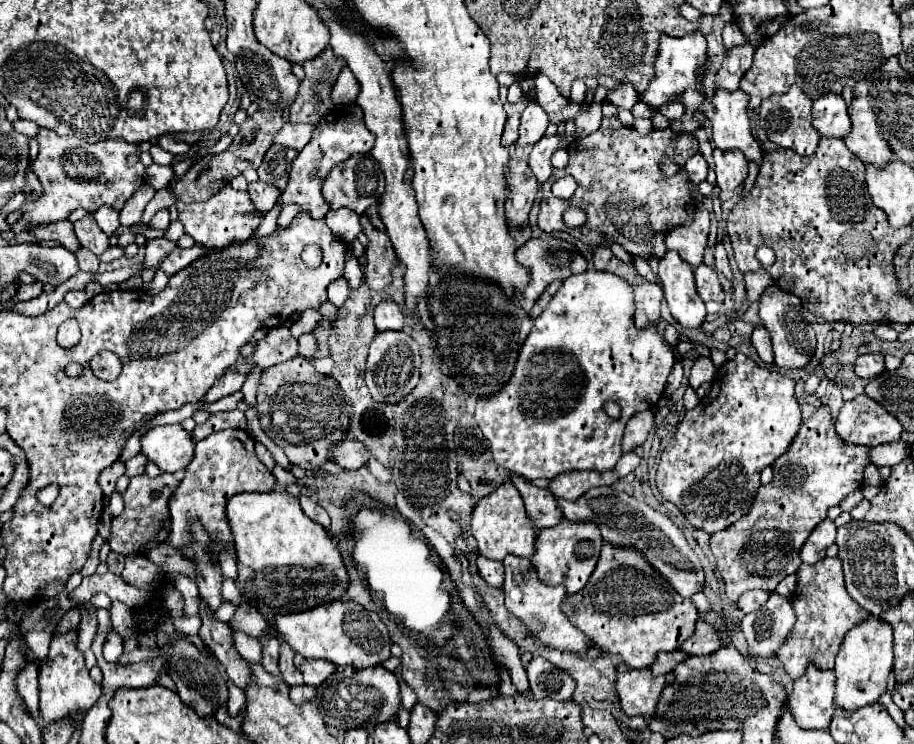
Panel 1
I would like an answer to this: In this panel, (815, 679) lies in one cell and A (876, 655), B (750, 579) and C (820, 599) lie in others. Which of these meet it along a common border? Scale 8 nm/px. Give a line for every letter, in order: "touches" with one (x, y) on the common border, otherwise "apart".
A: touches (834, 690)
B: apart
C: touches (815, 666)

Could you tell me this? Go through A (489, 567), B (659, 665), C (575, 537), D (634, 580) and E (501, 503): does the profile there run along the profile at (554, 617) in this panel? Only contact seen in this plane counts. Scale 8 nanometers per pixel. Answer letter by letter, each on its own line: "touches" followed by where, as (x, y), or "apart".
A: touches (503, 573)
B: apart
C: touches (543, 581)
D: touches (574, 624)
E: touches (516, 555)

